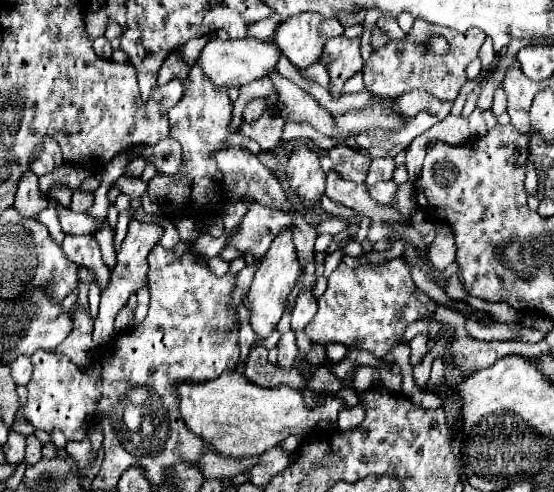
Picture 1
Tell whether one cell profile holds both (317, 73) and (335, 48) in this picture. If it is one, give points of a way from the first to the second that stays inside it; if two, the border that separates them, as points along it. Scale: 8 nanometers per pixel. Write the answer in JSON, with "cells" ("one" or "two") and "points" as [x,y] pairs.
{"cells":"two","points":[[321,60],[321,62],[323,62],[323,64],[325,65],[328,77],[330,78],[329,90]]}

